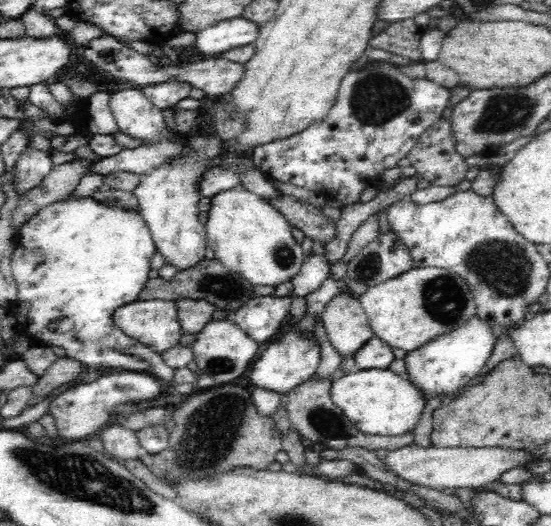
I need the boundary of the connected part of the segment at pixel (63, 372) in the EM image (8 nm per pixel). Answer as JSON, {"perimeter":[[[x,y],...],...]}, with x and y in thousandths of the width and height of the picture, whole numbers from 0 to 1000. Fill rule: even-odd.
{"perimeter":[[[122,677],[107,679],[87,702],[78,715],[58,734],[58,753],[49,772],[64,772],[69,764],[82,759],[98,738],[138,722],[140,713],[147,709],[152,694],[147,686],[136,686]]]}

